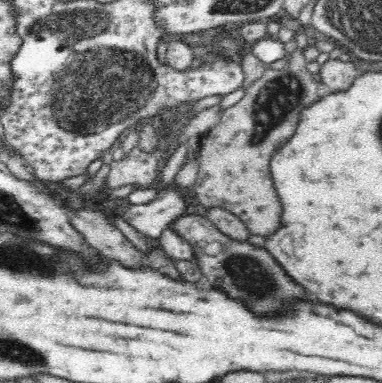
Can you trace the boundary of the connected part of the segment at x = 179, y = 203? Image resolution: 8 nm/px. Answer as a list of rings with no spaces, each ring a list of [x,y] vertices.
[[[177,184],[158,186],[153,200],[130,205],[123,217],[141,234],[157,239],[165,227],[185,214],[187,198]]]

